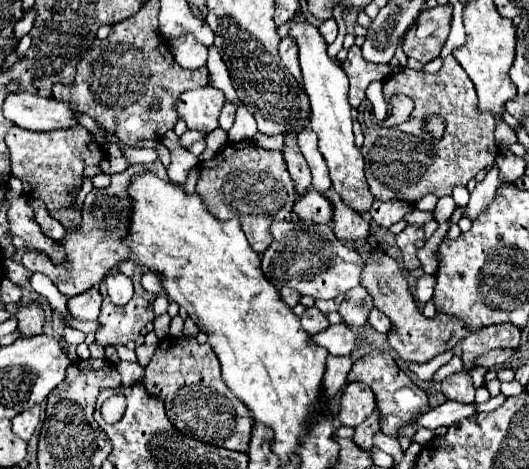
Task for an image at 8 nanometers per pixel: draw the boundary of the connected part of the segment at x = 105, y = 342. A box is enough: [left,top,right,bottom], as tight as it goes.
[96,259,156,347]

